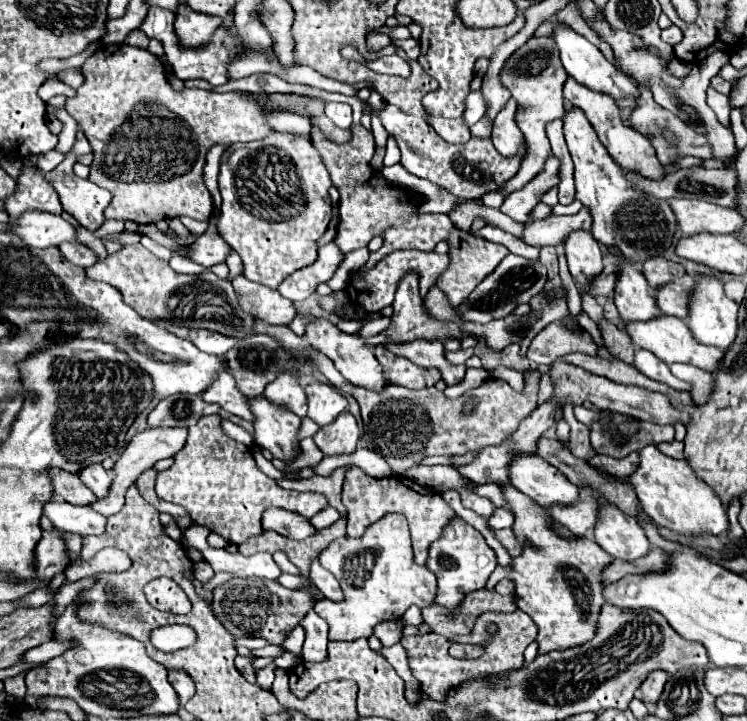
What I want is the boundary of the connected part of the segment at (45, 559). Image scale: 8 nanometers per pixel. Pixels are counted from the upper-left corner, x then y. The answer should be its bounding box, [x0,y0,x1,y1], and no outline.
[36,530,70,580]

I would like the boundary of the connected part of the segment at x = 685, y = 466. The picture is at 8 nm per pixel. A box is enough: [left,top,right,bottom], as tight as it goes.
[626,446,730,536]

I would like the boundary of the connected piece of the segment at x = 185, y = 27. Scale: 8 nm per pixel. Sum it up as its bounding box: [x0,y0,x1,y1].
[174,4,222,44]

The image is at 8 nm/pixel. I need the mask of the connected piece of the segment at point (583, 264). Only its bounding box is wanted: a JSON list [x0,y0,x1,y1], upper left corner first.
[564,232,604,294]

